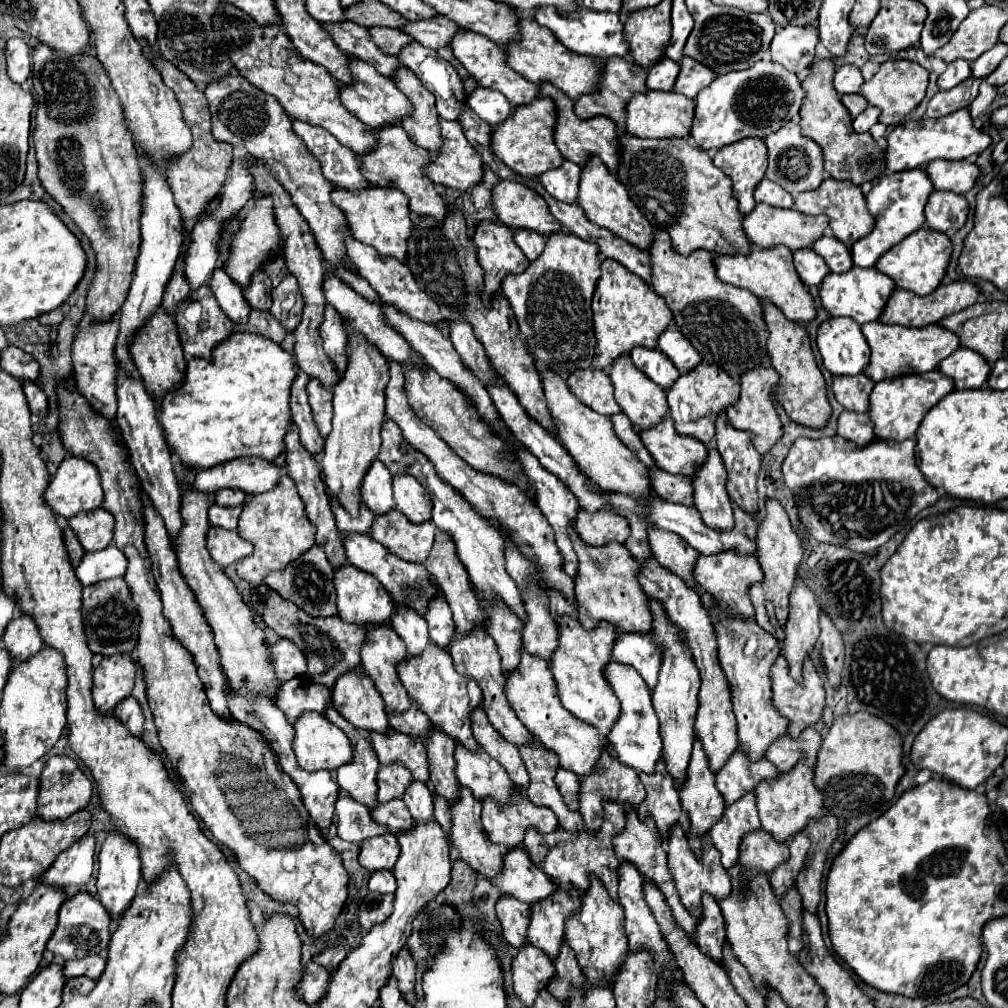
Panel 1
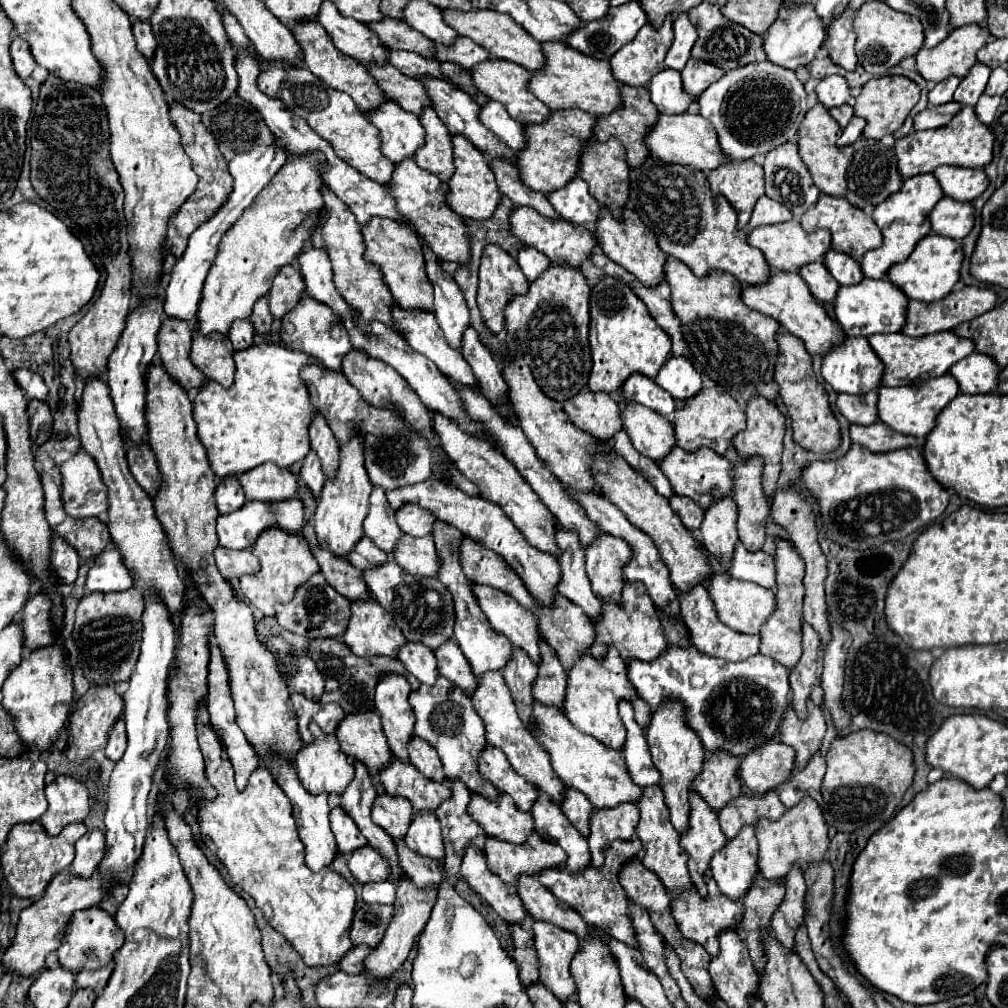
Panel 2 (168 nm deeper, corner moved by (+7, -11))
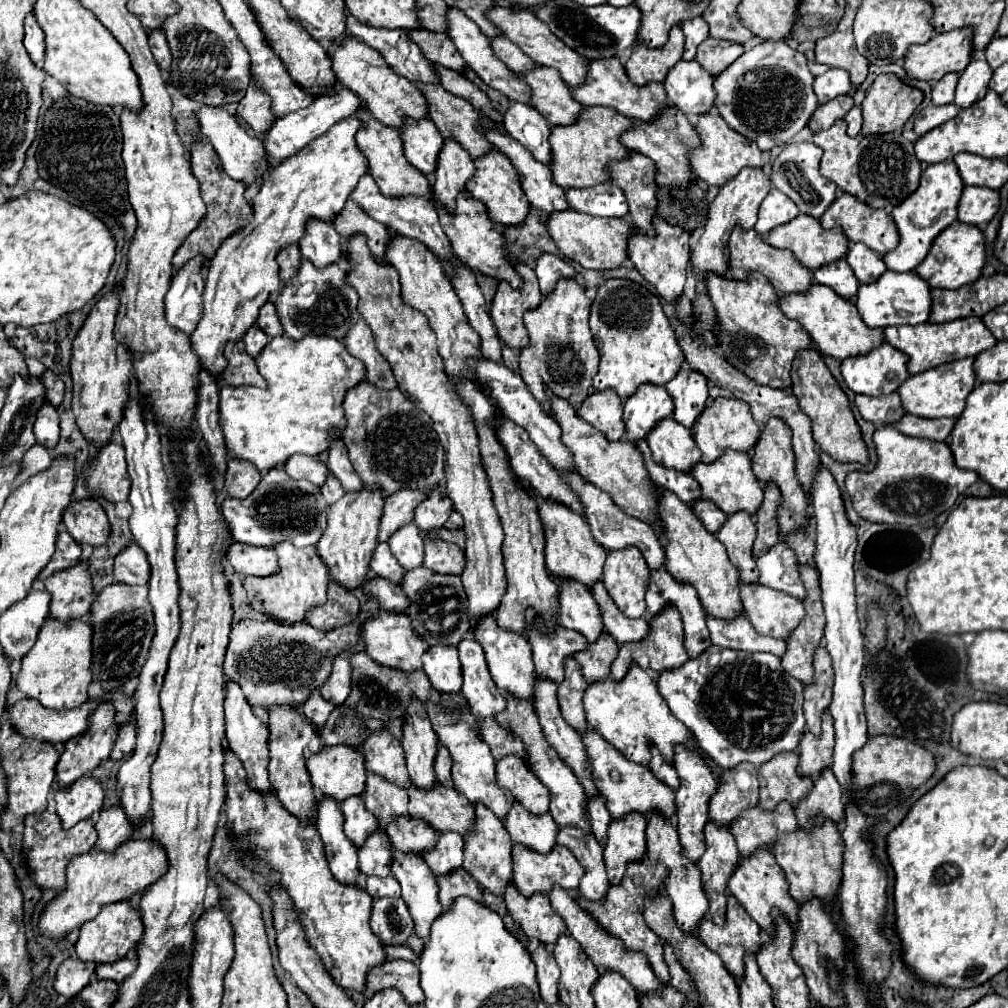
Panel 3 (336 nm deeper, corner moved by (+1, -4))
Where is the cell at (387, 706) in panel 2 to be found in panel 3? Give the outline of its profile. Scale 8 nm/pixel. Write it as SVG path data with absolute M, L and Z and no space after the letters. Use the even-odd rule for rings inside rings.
M411 698L407 706L401 744L405 750L407 770L413 786L431 790L437 784L433 762L437 758L439 740L431 728L425 706L415 698Z

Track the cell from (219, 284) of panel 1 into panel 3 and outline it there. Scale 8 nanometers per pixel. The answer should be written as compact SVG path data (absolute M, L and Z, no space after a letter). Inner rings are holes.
M251 326L251 328L247 330L247 334L243 336L243 342L245 342L245 346L247 346L247 352L255 358L255 356L259 356L261 350L267 346L269 338L267 338L267 334L263 334L263 330L259 330L259 326Z

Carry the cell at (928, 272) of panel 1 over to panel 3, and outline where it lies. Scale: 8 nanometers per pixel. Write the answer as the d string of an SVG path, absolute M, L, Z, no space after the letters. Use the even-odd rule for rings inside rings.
M953 222L949 228L945 228L937 240L931 246L931 252L927 258L917 266L917 274L925 278L931 288L961 288L965 284L975 282L985 266L985 234L971 224L965 222ZM943 254L943 260L939 256Z

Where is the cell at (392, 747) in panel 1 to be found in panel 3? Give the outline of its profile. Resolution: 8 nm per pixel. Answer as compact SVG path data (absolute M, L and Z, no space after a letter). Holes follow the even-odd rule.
M409 786L411 816L427 822L437 832L457 832L461 836L475 830L475 808L455 788L435 786L433 790L419 790Z

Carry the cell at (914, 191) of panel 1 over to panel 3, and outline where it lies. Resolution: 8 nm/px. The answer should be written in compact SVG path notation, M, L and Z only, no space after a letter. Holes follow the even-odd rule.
M955 162L931 164L923 170L923 178L921 178L921 184L915 190L915 194L911 194L911 198L905 198L903 204L893 208L893 220L897 224L901 240L895 250L891 250L891 252L887 252L887 256L883 256L889 270L911 272L923 262L923 258L931 250L933 240L947 226L951 226L957 220L957 206L959 206L963 188L965 188L965 184L959 176L959 168L955 166Z

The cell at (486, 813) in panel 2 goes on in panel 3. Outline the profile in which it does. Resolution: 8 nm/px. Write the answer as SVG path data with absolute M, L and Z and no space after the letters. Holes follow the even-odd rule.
M515 802L503 824L515 844L523 844L539 854L549 854L557 846L559 826L555 826L555 820L549 812L537 816L523 810L523 806Z

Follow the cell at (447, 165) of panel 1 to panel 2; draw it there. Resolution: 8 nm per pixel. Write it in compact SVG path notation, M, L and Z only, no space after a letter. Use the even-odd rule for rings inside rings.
M453 135L453 165L455 173L449 179L449 193L445 195L447 205L461 217L471 217L471 219L489 219L499 203L499 189L495 185L493 171L489 165L485 165L485 155L477 151L465 137Z

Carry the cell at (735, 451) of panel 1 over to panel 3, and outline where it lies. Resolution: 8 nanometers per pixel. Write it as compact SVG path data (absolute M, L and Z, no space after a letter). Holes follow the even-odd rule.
M775 484L765 486L765 500L755 514L755 524L757 524L757 538L753 546L755 558L763 556L771 546L779 542L779 524L777 524L777 508L781 506L783 498L779 494L779 488Z

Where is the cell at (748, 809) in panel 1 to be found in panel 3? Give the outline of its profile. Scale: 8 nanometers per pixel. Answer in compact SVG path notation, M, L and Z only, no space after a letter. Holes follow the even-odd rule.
M767 848L757 850L757 854L753 854L751 858L741 858L739 866L735 868L735 874L729 880L729 892L739 900L739 904L747 910L747 914L769 936L775 934L775 918L771 916L773 908L777 908L779 914L785 916L793 928L797 926L797 910L799 910L799 906L795 906L793 898L787 894L785 874L783 874L781 866L775 862L773 854Z

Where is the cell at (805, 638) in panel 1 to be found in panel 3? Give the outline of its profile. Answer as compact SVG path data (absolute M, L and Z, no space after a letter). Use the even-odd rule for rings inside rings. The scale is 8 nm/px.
M825 648L815 652L815 684L805 686L805 720L813 736L821 736L821 716L827 712L833 696L833 668Z

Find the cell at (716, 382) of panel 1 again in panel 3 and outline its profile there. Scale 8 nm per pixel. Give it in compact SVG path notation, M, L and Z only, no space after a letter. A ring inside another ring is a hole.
M717 398L711 406L707 406L703 410L703 414L699 416L699 422L695 422L693 438L695 438L697 446L703 452L703 462L711 464L719 456L723 456L725 450L749 452L755 446L755 442L759 440L759 428L755 424L755 420L751 418L751 412L749 412L749 408L745 406L743 400L737 400L737 398Z

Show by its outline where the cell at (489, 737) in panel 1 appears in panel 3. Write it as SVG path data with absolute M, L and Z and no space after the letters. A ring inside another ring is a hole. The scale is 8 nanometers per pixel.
M515 756L497 762L497 784L509 790L523 808L531 814L549 812L549 790L547 786L529 770L529 766Z

